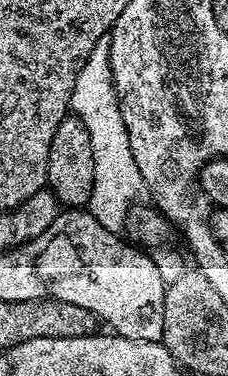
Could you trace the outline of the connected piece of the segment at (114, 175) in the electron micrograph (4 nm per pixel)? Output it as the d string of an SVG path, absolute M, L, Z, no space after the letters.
M101 42L90 53L80 73L76 75L76 85L72 91L70 105L74 115L90 130L94 150L94 190L90 201L93 216L114 233L130 220L136 199L145 191L142 174L138 174L138 162L134 162L134 150L130 150L130 138L120 113L120 99L112 81L112 71L108 65L108 45Z

